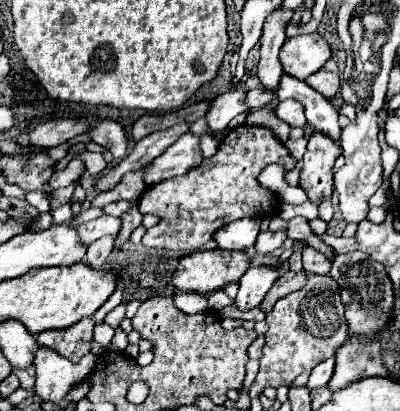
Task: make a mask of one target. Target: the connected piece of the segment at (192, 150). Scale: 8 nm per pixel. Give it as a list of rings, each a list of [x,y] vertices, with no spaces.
[[[190,132],[178,138],[160,158],[154,158],[144,168],[144,182],[146,184],[158,184],[162,180],[186,174],[188,170],[196,168],[202,162],[202,150],[200,150],[200,138],[192,136]]]

